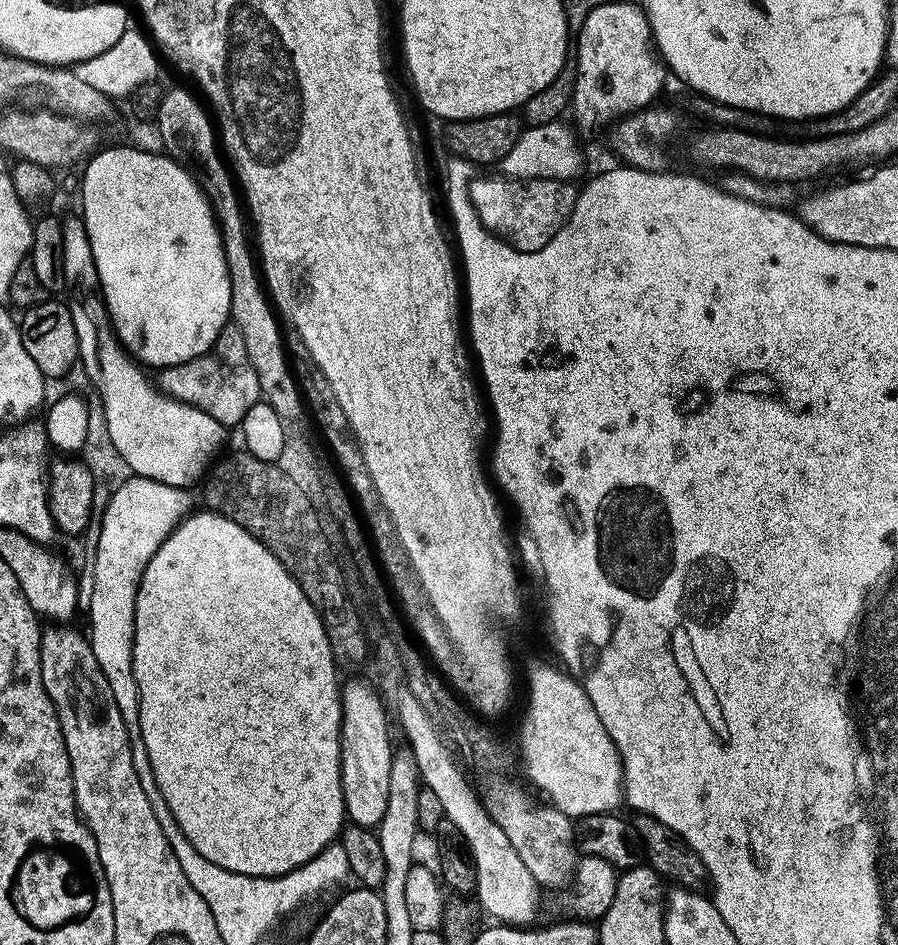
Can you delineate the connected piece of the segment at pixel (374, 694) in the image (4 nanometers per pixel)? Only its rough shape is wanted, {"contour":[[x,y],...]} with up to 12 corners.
{"contour":[[364,680],[340,690],[351,823],[375,829],[392,781],[390,713]]}

